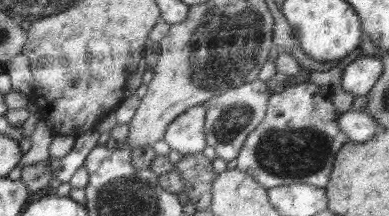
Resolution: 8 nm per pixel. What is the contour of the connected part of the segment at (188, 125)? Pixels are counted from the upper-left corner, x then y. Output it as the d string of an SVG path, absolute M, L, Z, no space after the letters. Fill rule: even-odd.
M203 103L188 108L171 122L162 139L183 155L201 153L206 147L205 117Z

